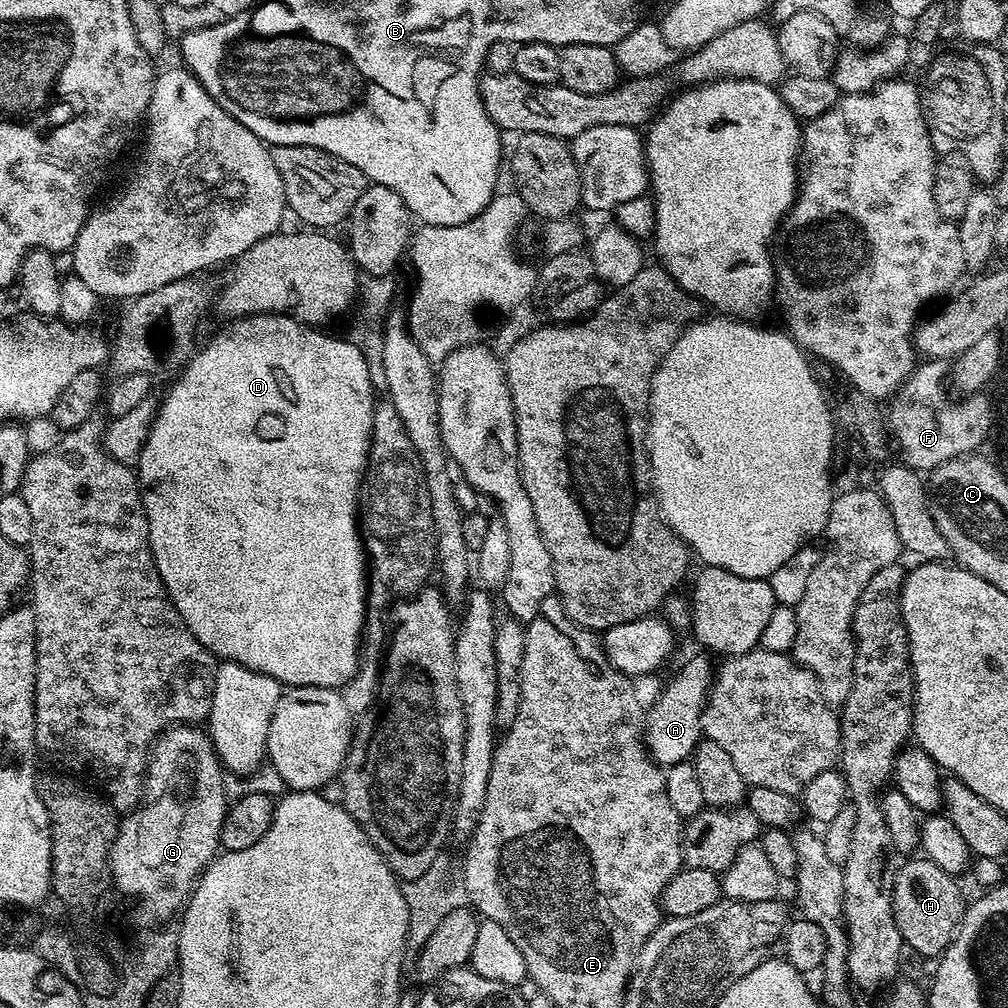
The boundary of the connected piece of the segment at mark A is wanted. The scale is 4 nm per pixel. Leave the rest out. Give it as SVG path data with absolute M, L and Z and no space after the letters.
M707 655L704 656L690 657L677 670L676 677L661 690L656 705L647 709L644 718L644 744L652 759L661 766L687 761L700 745L704 730L700 719L714 679L714 664L707 660Z

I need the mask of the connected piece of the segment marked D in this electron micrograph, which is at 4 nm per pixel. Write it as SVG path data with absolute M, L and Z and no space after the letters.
M263 312L257 316L241 316L228 322L228 325L201 350L193 355L183 365L182 371L175 377L172 389L165 394L164 400L159 401L156 417L152 420L152 429L146 438L146 446L142 446L142 454L138 465L138 479L140 482L140 497L144 503L144 513L148 523L148 544L152 548L152 557L156 563L158 574L164 583L164 590L184 625L206 646L206 650L224 662L241 664L255 672L266 674L270 678L280 681L281 685L293 688L335 688L343 689L360 665L360 650L362 647L362 633L366 623L366 553L362 543L362 533L358 527L358 497L360 482L364 469L368 466L368 445L372 442L372 372L368 369L369 357L365 355L359 344L353 344L351 339L339 340L336 336L327 336L327 331L316 326L300 323L293 316L285 316L275 312Z

